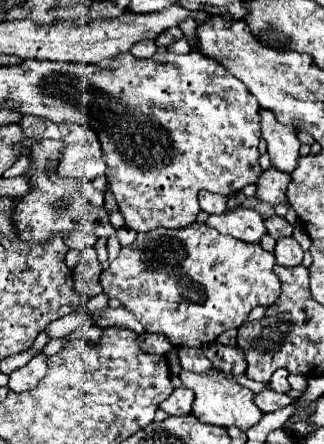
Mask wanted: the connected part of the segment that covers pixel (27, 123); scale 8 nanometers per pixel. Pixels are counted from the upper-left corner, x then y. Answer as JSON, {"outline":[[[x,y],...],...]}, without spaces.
{"outline":[[[23,116],[23,120],[19,122],[25,136],[41,136],[41,138],[57,138],[57,140],[65,140],[65,148],[63,148],[63,156],[59,162],[59,176],[63,178],[77,178],[77,180],[95,180],[97,176],[105,174],[105,160],[103,160],[103,152],[101,152],[101,144],[97,134],[89,128],[89,126],[81,126],[81,124],[53,124],[45,118],[37,118],[37,116]]]}

